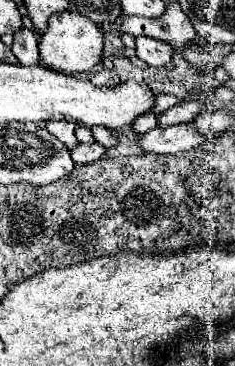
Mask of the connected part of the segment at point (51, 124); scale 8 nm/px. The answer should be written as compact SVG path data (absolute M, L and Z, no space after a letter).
M48 121L48 123L46 123L46 129L48 129L52 135L56 135L58 139L62 139L68 149L74 149L74 147L76 147L78 139L74 137L74 129L76 129L74 123L70 123L70 121Z

